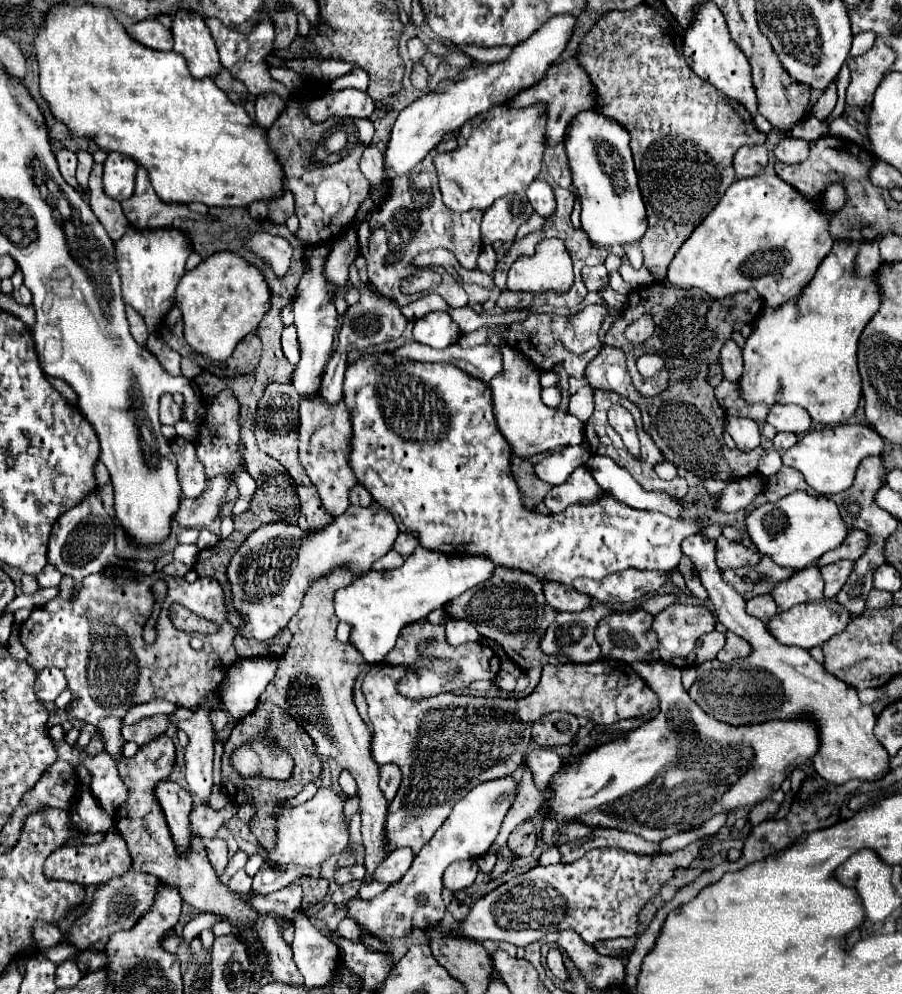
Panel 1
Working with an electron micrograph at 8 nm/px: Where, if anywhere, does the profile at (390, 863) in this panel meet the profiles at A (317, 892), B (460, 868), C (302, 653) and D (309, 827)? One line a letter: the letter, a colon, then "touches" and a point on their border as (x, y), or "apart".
A: apart
B: apart
C: touches (379, 864)
D: apart

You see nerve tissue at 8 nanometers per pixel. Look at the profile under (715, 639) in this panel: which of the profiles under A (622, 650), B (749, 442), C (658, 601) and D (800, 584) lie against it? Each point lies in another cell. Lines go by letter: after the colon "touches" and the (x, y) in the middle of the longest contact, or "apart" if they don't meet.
A: apart
B: apart
C: apart
D: apart

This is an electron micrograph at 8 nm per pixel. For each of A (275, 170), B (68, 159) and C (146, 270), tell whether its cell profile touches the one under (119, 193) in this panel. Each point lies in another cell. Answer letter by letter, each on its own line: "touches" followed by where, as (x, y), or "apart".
A: touches (125, 154)
B: apart
C: apart

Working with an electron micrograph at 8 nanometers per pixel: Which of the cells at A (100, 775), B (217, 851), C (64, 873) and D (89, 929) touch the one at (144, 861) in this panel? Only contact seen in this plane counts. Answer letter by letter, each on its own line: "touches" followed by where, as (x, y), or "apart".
A: touches (124, 784)
B: touches (207, 858)
C: touches (126, 845)
D: touches (147, 873)

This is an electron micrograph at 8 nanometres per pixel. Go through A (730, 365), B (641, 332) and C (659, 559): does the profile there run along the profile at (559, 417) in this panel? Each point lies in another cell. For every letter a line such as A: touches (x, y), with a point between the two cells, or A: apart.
A: apart
B: apart
C: touches (495, 421)

